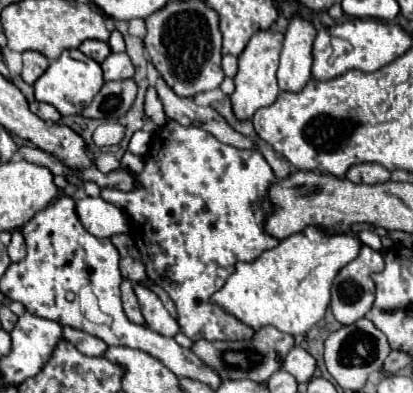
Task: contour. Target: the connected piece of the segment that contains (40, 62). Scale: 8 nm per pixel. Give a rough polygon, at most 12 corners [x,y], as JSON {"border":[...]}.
{"border":[[24,51],[22,79],[34,85],[48,69],[48,59],[36,51]]}

